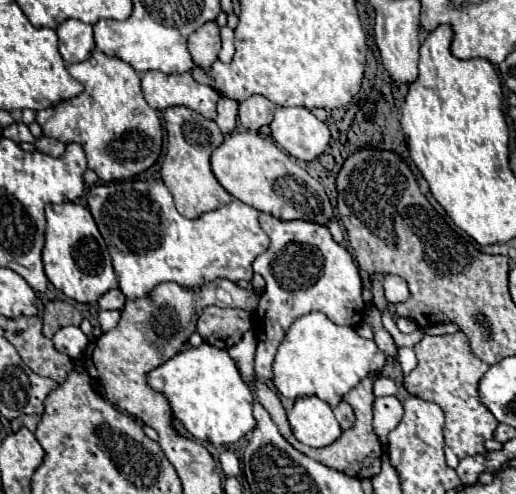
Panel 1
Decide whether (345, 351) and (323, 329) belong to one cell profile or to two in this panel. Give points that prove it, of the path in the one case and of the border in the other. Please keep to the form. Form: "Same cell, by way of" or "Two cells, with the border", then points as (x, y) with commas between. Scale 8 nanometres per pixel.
Same cell, by way of (337, 346)

